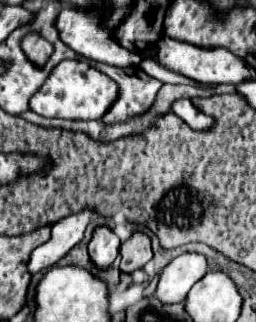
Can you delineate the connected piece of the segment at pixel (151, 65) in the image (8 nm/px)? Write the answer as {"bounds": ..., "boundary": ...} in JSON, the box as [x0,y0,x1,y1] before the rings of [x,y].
{"bounds":[139,57,213,89],"boundary":[[[145,57],[145,58],[143,58],[143,60],[142,60],[142,62],[140,63],[139,67],[140,67],[147,75],[149,75],[149,76],[151,76],[151,77],[153,77],[153,78],[155,78],[155,79],[161,81],[162,83],[200,85],[201,87],[204,87],[204,88],[206,88],[206,89],[213,87],[213,86],[206,86],[206,85],[199,84],[199,83],[197,83],[197,82],[195,82],[195,81],[193,81],[193,80],[191,80],[191,79],[189,79],[189,78],[187,78],[187,77],[185,77],[185,76],[183,76],[183,75],[177,74],[177,73],[175,73],[175,72],[169,70],[168,68],[166,68],[166,67],[160,65],[160,64],[158,63],[158,61],[157,61],[157,60],[154,60],[154,59],[155,59],[154,57]]]}

